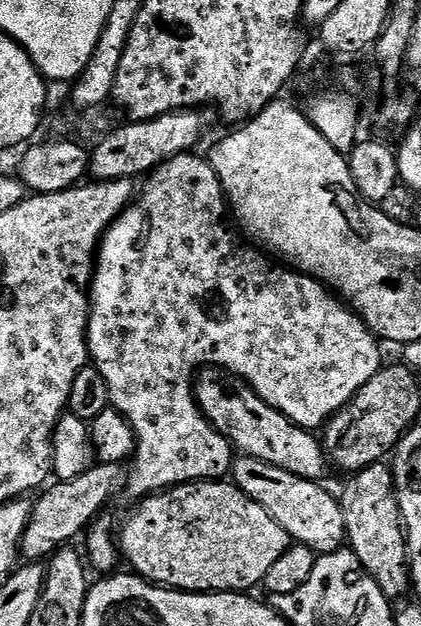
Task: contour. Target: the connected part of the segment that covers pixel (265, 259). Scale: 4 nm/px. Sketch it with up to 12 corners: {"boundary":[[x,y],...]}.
{"boundary":[[204,156],[99,242],[90,362],[131,501],[219,481],[230,371],[315,433],[380,340],[244,238]]}

